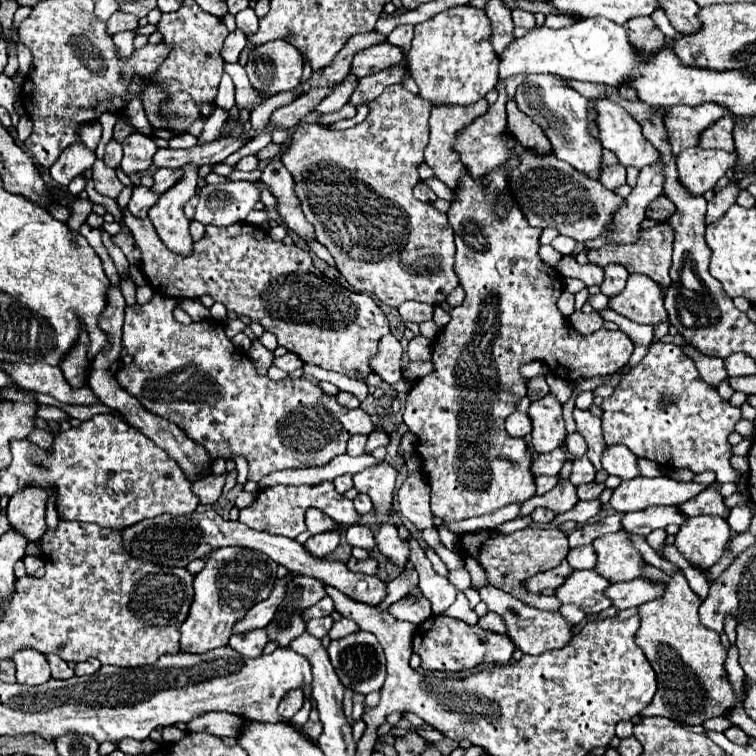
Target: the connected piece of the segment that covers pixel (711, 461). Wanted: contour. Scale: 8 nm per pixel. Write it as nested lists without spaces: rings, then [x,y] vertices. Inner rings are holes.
[[[650,344],[648,354],[640,360],[636,368],[632,368],[618,384],[616,392],[602,402],[602,430],[604,442],[624,444],[638,458],[652,460],[660,466],[670,468],[686,468],[690,472],[712,470],[716,474],[716,482],[736,482],[740,474],[732,470],[730,456],[732,446],[728,436],[734,432],[734,424],[742,418],[740,408],[734,408],[726,400],[720,398],[716,388],[710,388],[700,376],[694,362],[682,352],[676,344]]]

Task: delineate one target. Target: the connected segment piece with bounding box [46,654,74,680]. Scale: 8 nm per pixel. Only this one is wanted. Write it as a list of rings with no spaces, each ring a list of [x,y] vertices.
[[[48,654],[48,656],[46,656],[46,660],[48,660],[48,664],[50,664],[52,678],[66,680],[66,678],[74,676],[74,670],[70,670],[70,668],[68,668],[68,664],[66,664],[62,658],[58,658],[58,656],[54,656],[54,654]]]

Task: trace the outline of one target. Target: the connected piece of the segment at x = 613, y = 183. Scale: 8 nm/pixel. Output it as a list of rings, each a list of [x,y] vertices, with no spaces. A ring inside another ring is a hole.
[[[614,164],[614,168],[604,166],[602,174],[600,174],[600,182],[604,184],[604,188],[614,190],[626,184],[626,168],[622,164]]]

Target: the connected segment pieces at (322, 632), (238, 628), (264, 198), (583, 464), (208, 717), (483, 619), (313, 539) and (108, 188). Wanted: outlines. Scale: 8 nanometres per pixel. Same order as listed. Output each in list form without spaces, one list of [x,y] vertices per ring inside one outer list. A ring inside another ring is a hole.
[[[326,616],[326,618],[316,618],[316,620],[310,620],[310,622],[306,624],[306,630],[308,630],[312,636],[316,636],[316,638],[324,638],[324,636],[330,632],[332,624],[334,624],[334,620],[332,620],[330,616]]]
[[[288,572],[284,578],[276,578],[270,596],[266,600],[258,602],[256,606],[252,606],[250,612],[244,616],[244,620],[238,620],[234,624],[234,634],[242,634],[242,632],[248,632],[248,630],[254,630],[254,628],[268,626],[270,620],[276,614],[276,608],[280,606],[280,602],[286,596],[286,586],[292,582],[294,576],[296,576],[294,572]]]
[[[260,181],[255,182],[255,184],[261,192],[260,201],[265,205],[266,208],[269,208],[267,209],[267,211],[270,216],[267,216],[268,217],[267,220],[268,221],[274,220],[278,224],[280,224],[281,218],[280,215],[278,214],[278,211],[276,210],[276,199],[274,198],[274,196],[272,196],[272,194]]]
[[[582,456],[582,458],[576,458],[574,464],[572,464],[572,474],[570,474],[570,482],[574,486],[580,486],[580,484],[588,484],[592,482],[596,476],[596,468],[592,466],[592,462]]]
[[[208,712],[204,716],[194,718],[188,724],[188,732],[208,732],[214,736],[230,736],[238,738],[240,728],[246,724],[246,720],[228,714],[228,712]]]
[[[488,612],[486,616],[480,616],[478,626],[484,628],[484,630],[494,630],[494,632],[506,634],[506,624],[502,622],[502,618],[496,612]]]
[[[324,532],[324,534],[310,536],[304,546],[306,546],[306,550],[308,550],[312,556],[316,556],[316,558],[326,558],[330,552],[336,550],[338,540],[340,540],[340,534],[338,534],[338,532]]]
[[[96,160],[94,162],[94,186],[96,186],[96,192],[100,192],[102,196],[110,196],[110,198],[116,198],[120,194],[120,190],[124,188],[122,182],[118,180],[116,172],[112,168],[108,168],[102,160]]]

